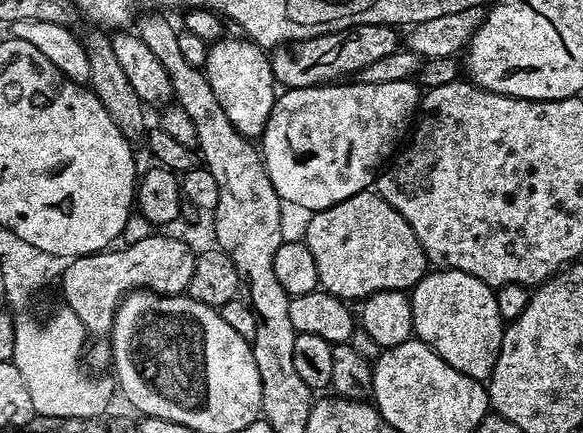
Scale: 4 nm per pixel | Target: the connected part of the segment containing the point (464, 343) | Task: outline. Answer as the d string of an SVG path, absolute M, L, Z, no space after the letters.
M461 270L428 271L410 289L414 335L429 345L449 366L483 382L490 377L501 350L505 321L497 310L495 289Z

